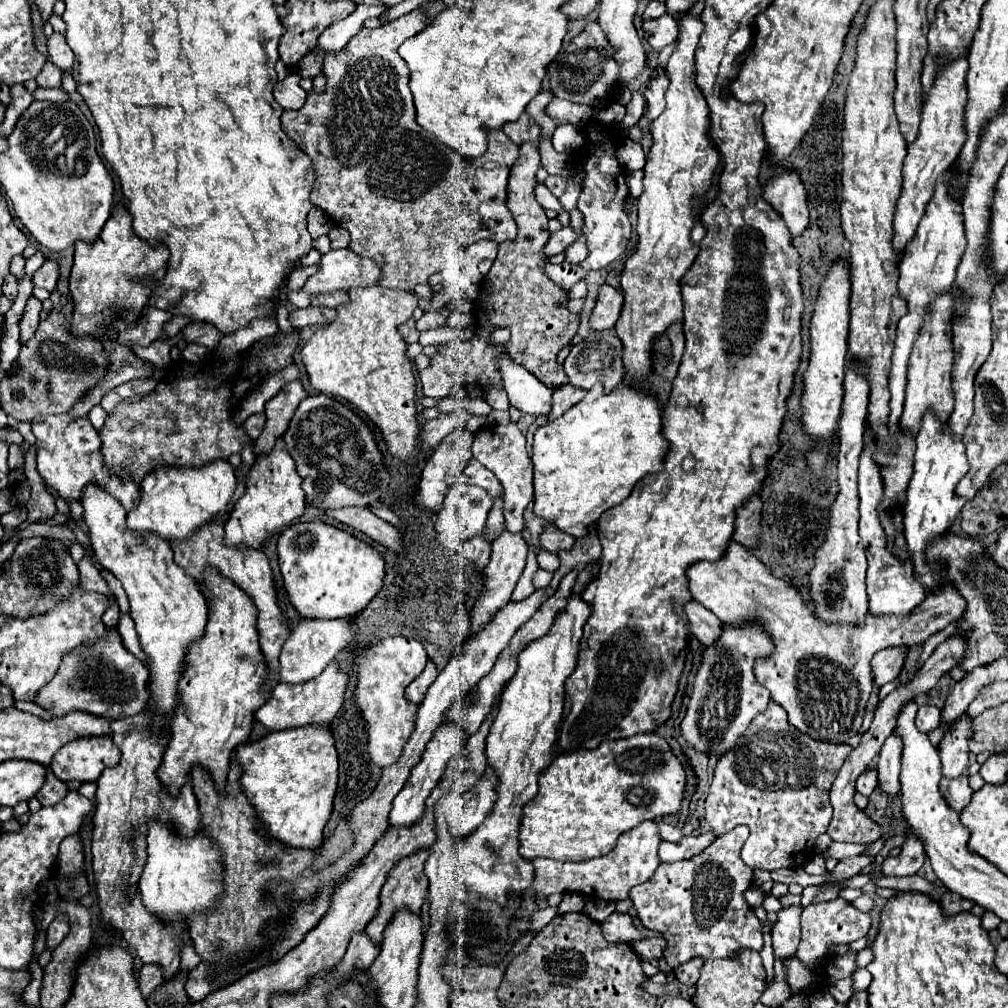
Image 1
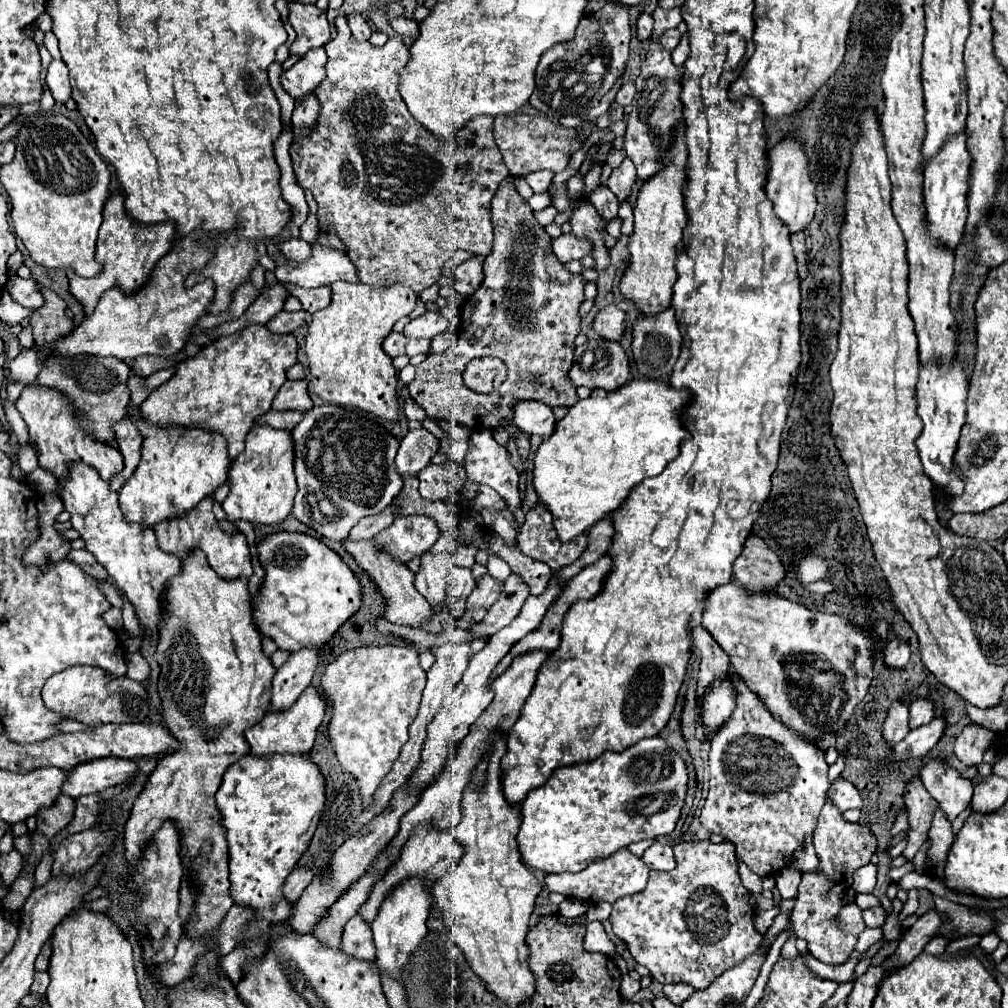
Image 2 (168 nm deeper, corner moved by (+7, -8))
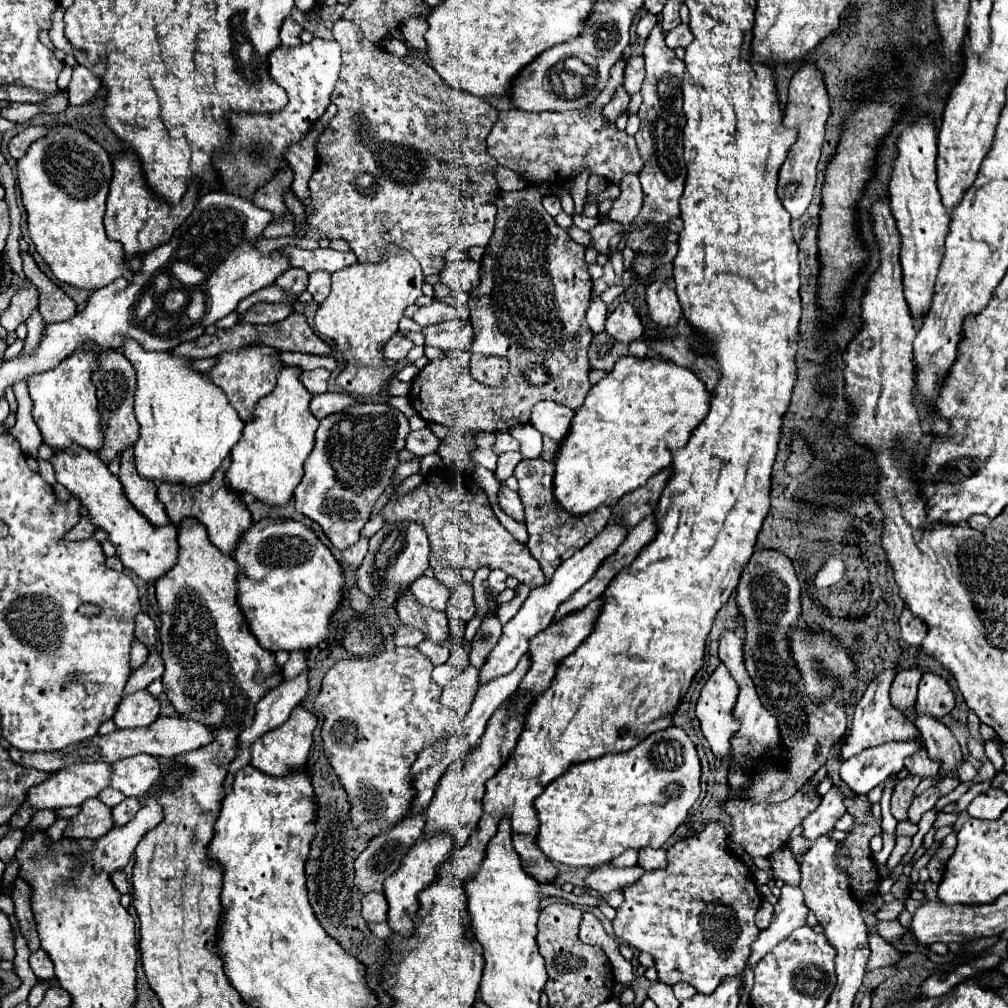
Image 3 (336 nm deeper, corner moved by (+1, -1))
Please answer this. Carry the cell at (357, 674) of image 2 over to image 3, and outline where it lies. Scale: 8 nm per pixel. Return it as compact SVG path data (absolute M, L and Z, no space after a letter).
M395 647L373 657L341 659L323 677L315 709L325 717L321 731L325 755L349 795L353 827L365 837L381 835L405 817L405 807L413 799L409 767L425 745L439 739L445 731L453 733L455 729L457 715L441 705L441 687L431 681L431 671L433 663L417 647Z

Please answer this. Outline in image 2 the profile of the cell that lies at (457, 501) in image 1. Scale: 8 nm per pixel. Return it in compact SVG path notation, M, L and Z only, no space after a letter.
M423 554L421 570L415 574L415 588L427 598L431 606L443 606L445 602L445 578L449 570L447 554Z

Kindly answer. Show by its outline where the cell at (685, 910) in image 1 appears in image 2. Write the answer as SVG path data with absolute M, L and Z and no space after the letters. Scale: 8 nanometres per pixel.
M681 842L673 846L673 856L677 866L671 872L651 870L651 878L645 890L627 898L619 898L619 902L613 904L609 922L615 936L627 944L631 956L641 966L649 968L653 980L657 980L659 984L683 982L693 986L695 990L705 990L723 970L737 966L745 956L753 954L763 936L753 926L755 910L749 904L751 894L741 884L735 846L731 842Z

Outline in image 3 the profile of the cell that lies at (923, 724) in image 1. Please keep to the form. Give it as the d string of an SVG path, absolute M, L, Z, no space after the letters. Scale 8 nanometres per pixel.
M925 673L919 683L917 713L941 719L943 715L949 715L953 707L955 707L955 695L951 687L941 677Z

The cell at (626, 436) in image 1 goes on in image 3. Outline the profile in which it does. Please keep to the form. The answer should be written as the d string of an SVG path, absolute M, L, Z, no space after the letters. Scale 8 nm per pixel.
M621 357L613 371L609 371L597 385L591 387L585 403L571 419L569 433L559 445L553 479L553 497L557 505L577 517L591 513L601 505L617 503L625 491L641 487L641 483L671 463L671 451L683 449L687 445L691 431L701 423L701 419L705 419L707 409L709 391L689 369L683 369L675 363L665 363L663 359Z

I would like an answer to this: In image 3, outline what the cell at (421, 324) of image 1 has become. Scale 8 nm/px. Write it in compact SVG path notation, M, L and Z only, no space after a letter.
M433 301L431 305L419 307L419 311L413 315L413 321L417 321L421 327L429 327L441 321L449 321L457 317L457 309L439 301Z

